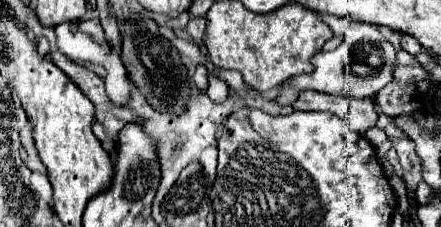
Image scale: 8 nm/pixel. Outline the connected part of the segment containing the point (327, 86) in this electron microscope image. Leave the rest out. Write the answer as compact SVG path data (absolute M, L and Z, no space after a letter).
M352 22L350 32L346 34L344 42L332 52L314 54L312 66L314 66L312 74L290 78L288 84L284 84L282 92L276 98L278 104L282 106L292 104L296 100L298 90L316 90L316 92L328 92L328 94L348 96L348 98L374 96L388 82L392 82L392 70L396 68L396 48L380 34L378 26Z

